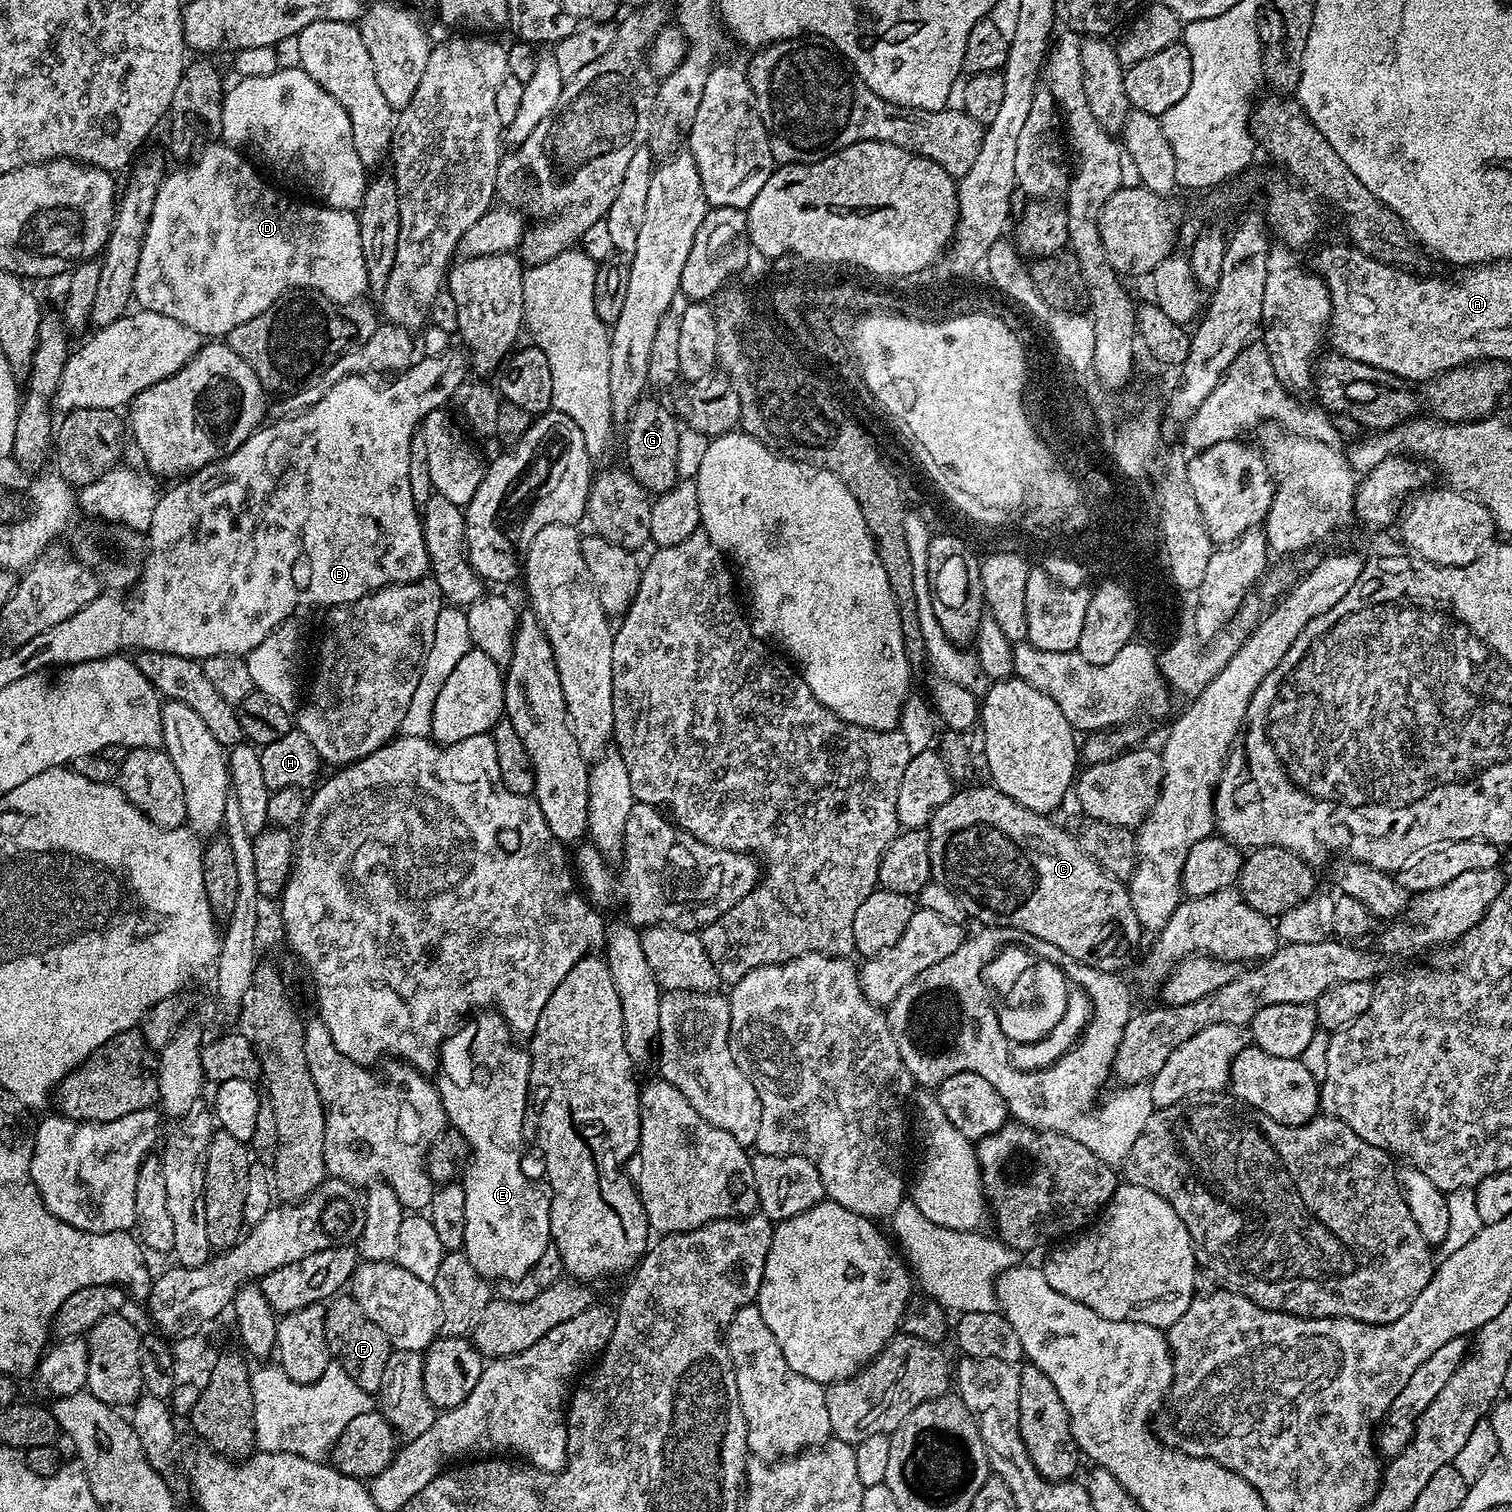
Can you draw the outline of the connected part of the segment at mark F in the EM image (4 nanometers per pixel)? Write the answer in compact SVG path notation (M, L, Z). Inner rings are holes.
M337 1294L331 1297L324 1310L324 1321L326 1322L328 1350L334 1357L335 1363L340 1364L342 1370L346 1370L346 1374L350 1374L350 1378L354 1378L354 1382L358 1382L358 1386L362 1386L362 1390L366 1390L369 1394L379 1393L386 1362L394 1350L392 1343L388 1340L388 1335L378 1326L374 1326L374 1322L370 1322L370 1318L366 1318L366 1310L362 1310L362 1306L358 1306L358 1302L351 1294Z

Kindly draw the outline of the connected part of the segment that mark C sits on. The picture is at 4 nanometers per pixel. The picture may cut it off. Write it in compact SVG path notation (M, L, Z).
M971 786L972 788L964 788L953 791L952 796L946 802L942 802L942 806L938 806L936 813L932 815L932 819L928 822L926 829L928 833L928 841L930 842L930 866L932 867L933 877L939 878L943 883L947 884L956 897L960 899L965 913L969 917L972 916L984 926L993 928L1017 928L1025 937L1033 936L1034 939L1040 940L1041 945L1049 944L1050 946L1058 946L1066 954L1070 954L1070 958L1081 962L1098 962L1099 967L1109 970L1119 969L1120 960L1124 960L1128 956L1128 952L1124 948L1111 948L1108 943L1120 944L1125 940L1128 944L1136 944L1142 935L1142 929L1138 922L1138 914L1134 914L1134 902L1130 902L1130 894L1128 893L1128 885L1123 880L1117 880L1116 877L1108 875L1100 865L1095 864L1089 856L1078 847L1076 840L1072 837L1071 831L1059 828L1043 812L1035 812L1026 806L1022 806L1018 802L1014 802L1014 798L1010 798L1006 794L1002 794L995 786Z

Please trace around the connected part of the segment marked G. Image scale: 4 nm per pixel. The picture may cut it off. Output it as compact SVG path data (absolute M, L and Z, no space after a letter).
M642 398L632 407L624 432L624 452L628 455L627 471L649 494L659 494L673 488L677 482L678 438L682 431L677 417L664 404Z

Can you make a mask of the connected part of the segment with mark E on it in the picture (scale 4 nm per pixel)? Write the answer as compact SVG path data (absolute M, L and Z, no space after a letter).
M481 1012L484 1013L477 1018L476 1024L465 1023L457 1027L445 1040L442 1052L444 1080L437 1079L435 1086L449 1125L460 1131L470 1149L462 1172L466 1194L462 1251L470 1258L470 1266L474 1266L485 1280L499 1282L529 1275L546 1246L551 1244L552 1197L524 1173L520 1165L520 1148L516 1145L524 1140L526 1117L530 1112L528 1083L532 1057L529 1049L515 1044L514 1033L499 1012Z

